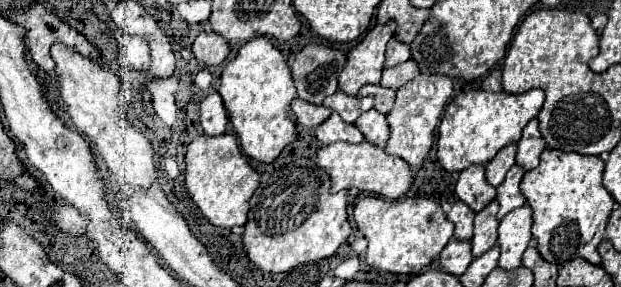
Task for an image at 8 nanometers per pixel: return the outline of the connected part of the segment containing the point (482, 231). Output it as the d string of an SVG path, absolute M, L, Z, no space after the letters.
M492 200L486 208L482 208L474 218L474 236L472 236L472 254L482 256L488 252L498 240L498 200Z

